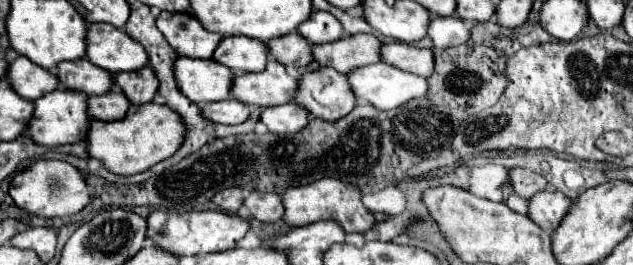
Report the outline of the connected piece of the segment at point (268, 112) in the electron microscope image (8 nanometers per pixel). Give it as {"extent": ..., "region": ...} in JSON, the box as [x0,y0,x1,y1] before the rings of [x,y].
{"extent":[261,103,307,135],"region":[[[285,103],[279,107],[267,107],[261,113],[261,123],[277,135],[297,133],[307,125],[307,111],[295,103]]]}

